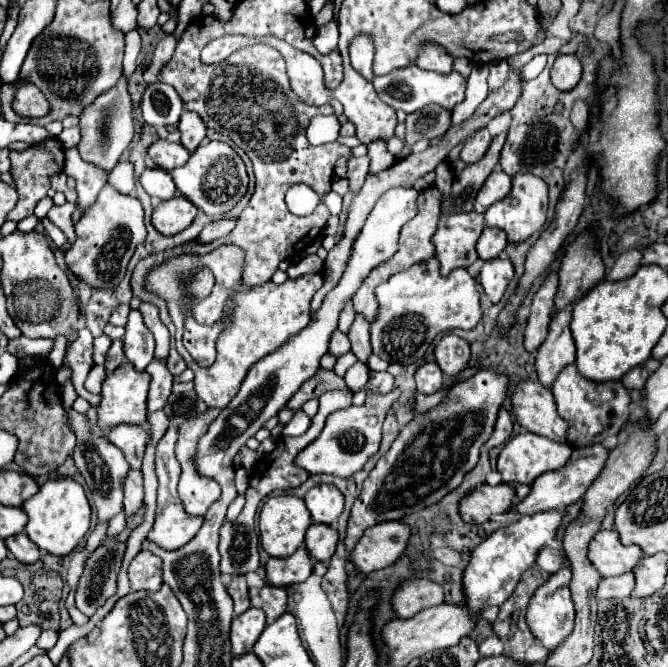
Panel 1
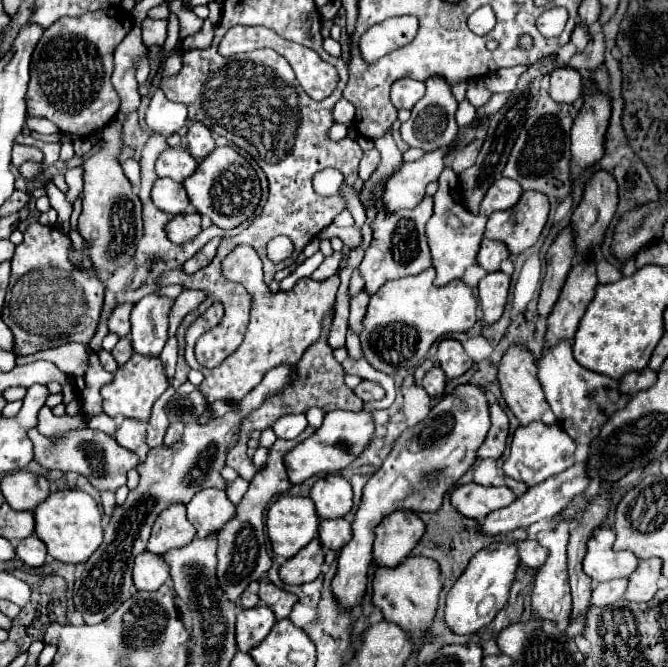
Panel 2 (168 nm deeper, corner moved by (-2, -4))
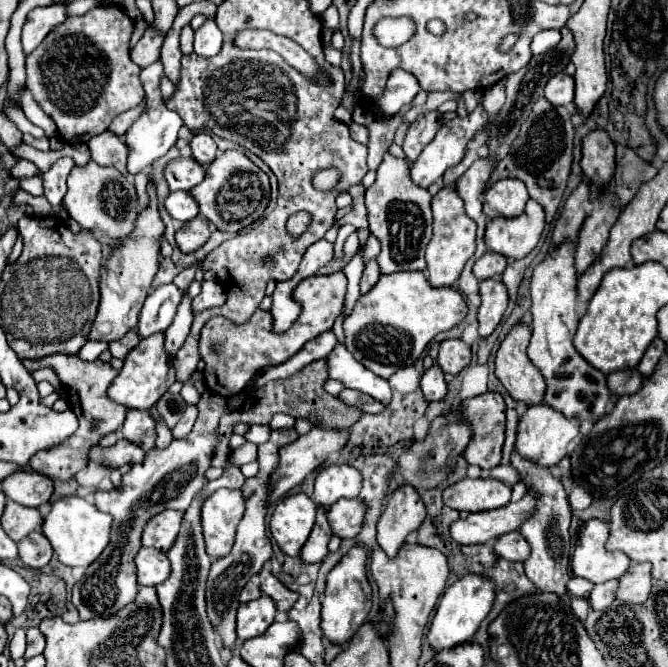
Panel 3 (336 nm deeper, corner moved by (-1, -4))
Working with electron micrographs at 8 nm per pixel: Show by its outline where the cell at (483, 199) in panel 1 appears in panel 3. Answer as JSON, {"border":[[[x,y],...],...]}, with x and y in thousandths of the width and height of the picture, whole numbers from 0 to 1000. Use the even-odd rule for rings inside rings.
{"border":[[[749,268],[725,286],[725,322],[728,325],[769,325],[778,322],[790,301],[787,277],[775,268]]]}

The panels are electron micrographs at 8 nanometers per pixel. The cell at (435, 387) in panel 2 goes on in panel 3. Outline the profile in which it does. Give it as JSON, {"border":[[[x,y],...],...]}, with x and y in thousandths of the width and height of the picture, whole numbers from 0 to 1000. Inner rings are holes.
{"border":[[[650,544],[629,571],[629,583],[638,595],[638,601],[659,601],[668,595],[668,568],[665,568],[665,556]]]}

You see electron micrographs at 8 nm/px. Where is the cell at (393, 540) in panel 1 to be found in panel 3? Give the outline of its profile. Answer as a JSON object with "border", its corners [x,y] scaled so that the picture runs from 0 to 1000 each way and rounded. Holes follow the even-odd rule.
{"border":[[[593,733],[566,781],[566,817],[581,835],[593,835],[608,805],[626,796],[638,775],[635,754],[620,733]]]}

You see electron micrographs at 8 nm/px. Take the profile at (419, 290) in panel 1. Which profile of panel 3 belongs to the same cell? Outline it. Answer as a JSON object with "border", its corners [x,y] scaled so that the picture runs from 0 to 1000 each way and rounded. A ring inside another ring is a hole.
{"border":[[[602,406],[590,412],[569,412],[560,433],[548,442],[542,442],[527,466],[515,478],[515,499],[518,499],[518,520],[521,526],[539,541],[545,550],[569,562],[572,568],[581,568],[587,559],[593,559],[602,550],[620,547],[638,517],[662,496],[671,496],[692,484],[701,472],[701,457],[689,436],[680,430],[647,430],[632,406]]]}

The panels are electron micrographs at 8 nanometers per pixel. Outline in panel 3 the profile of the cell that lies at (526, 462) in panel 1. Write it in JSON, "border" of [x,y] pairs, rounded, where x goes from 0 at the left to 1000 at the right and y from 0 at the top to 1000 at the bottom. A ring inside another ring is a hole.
{"border":[[[820,607],[790,610],[787,619],[778,625],[775,649],[772,649],[772,679],[805,700],[829,700],[850,682],[850,664],[865,649],[865,631],[853,631],[841,625],[841,619],[829,619]]]}

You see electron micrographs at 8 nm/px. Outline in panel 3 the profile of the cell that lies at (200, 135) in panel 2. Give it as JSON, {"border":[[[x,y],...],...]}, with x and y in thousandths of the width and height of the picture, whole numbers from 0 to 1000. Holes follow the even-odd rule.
{"border":[[[293,199],[284,211],[287,220],[287,232],[299,247],[314,247],[317,238],[323,235],[323,214],[317,211],[317,205],[311,199]]]}

